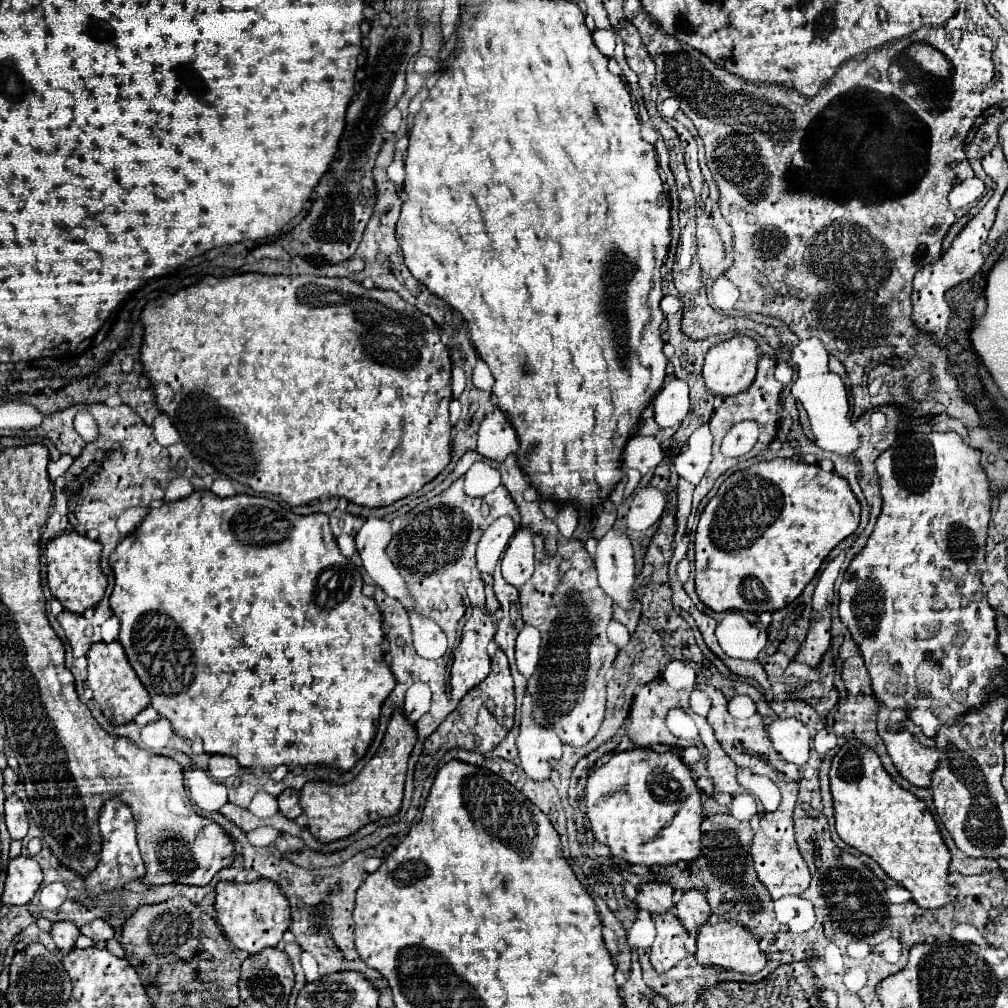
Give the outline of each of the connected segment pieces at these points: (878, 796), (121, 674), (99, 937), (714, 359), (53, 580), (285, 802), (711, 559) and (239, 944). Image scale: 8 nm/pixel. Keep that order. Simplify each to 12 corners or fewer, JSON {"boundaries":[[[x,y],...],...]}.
{"boundaries":[[[849,739],[831,763],[839,837],[921,909],[953,903],[925,801]],[[119,641],[87,653],[87,687],[113,725],[149,705]],[[103,919],[81,927],[81,935],[93,941],[113,939],[113,929]],[[749,335],[711,347],[707,389],[723,397],[755,379],[759,347]],[[75,531],[47,543],[47,585],[71,613],[107,589],[101,543]],[[293,789],[277,797],[279,813],[297,819],[303,813],[299,793]],[[837,473],[725,479],[695,535],[715,613],[795,601],[859,527]],[[269,879],[219,881],[213,907],[237,949],[275,947],[291,923]]]}

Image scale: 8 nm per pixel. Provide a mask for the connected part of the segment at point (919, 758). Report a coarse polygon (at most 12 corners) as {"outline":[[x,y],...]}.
{"outline":[[879,707],[877,727],[901,777],[929,789],[934,739],[901,709]]}

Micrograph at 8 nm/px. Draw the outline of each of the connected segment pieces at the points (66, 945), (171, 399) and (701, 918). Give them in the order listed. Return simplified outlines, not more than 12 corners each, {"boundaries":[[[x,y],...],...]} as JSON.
{"boundaries":[[[69,921],[53,925],[57,949],[71,953],[79,937],[79,929]],[[395,291],[151,301],[157,407],[289,505],[451,461],[451,359]],[[685,891],[677,919],[687,931],[711,917],[701,891]]]}

